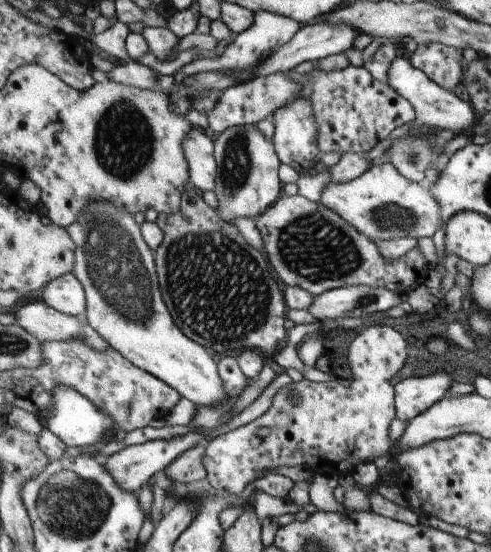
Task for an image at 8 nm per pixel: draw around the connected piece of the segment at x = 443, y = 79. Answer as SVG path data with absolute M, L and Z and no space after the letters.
M421 43L408 58L409 64L420 70L443 90L453 92L462 82L462 54L456 48L439 43Z

